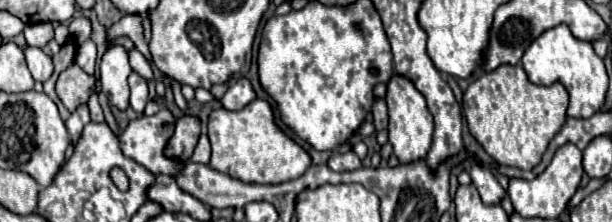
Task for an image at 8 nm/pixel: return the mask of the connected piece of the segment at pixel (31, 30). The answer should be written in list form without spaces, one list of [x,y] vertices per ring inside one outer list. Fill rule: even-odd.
[[[52,23],[26,25],[24,37],[26,37],[28,45],[34,45],[34,47],[40,47],[42,49],[50,39],[54,39],[54,27],[52,27]]]

